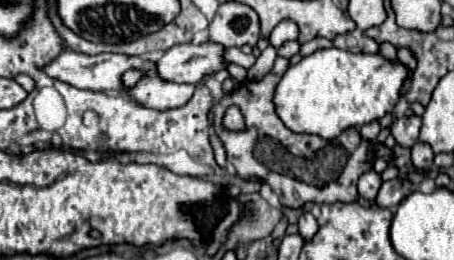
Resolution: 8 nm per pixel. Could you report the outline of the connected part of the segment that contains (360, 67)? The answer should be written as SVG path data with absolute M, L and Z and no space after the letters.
M337 47L321 49L285 71L275 89L275 111L283 117L285 127L295 133L335 139L349 127L361 127L391 113L401 97L405 79L411 77L413 71L399 59L389 61L379 53L351 53Z

